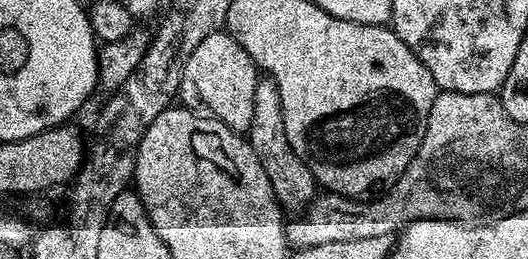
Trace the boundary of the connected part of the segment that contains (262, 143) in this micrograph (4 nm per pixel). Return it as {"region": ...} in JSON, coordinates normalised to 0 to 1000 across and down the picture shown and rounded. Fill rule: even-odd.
{"region":[[[509,301],[491,305],[485,332],[470,537],[485,610],[492,610],[492,641],[500,641],[500,672],[508,672],[508,703],[515,703],[515,734],[523,749],[527,784],[542,811],[578,807],[597,768],[598,699],[583,641],[576,641],[576,625],[545,548],[545,517],[538,502],[538,425],[530,409],[530,363],[523,347],[519,313]]]}

